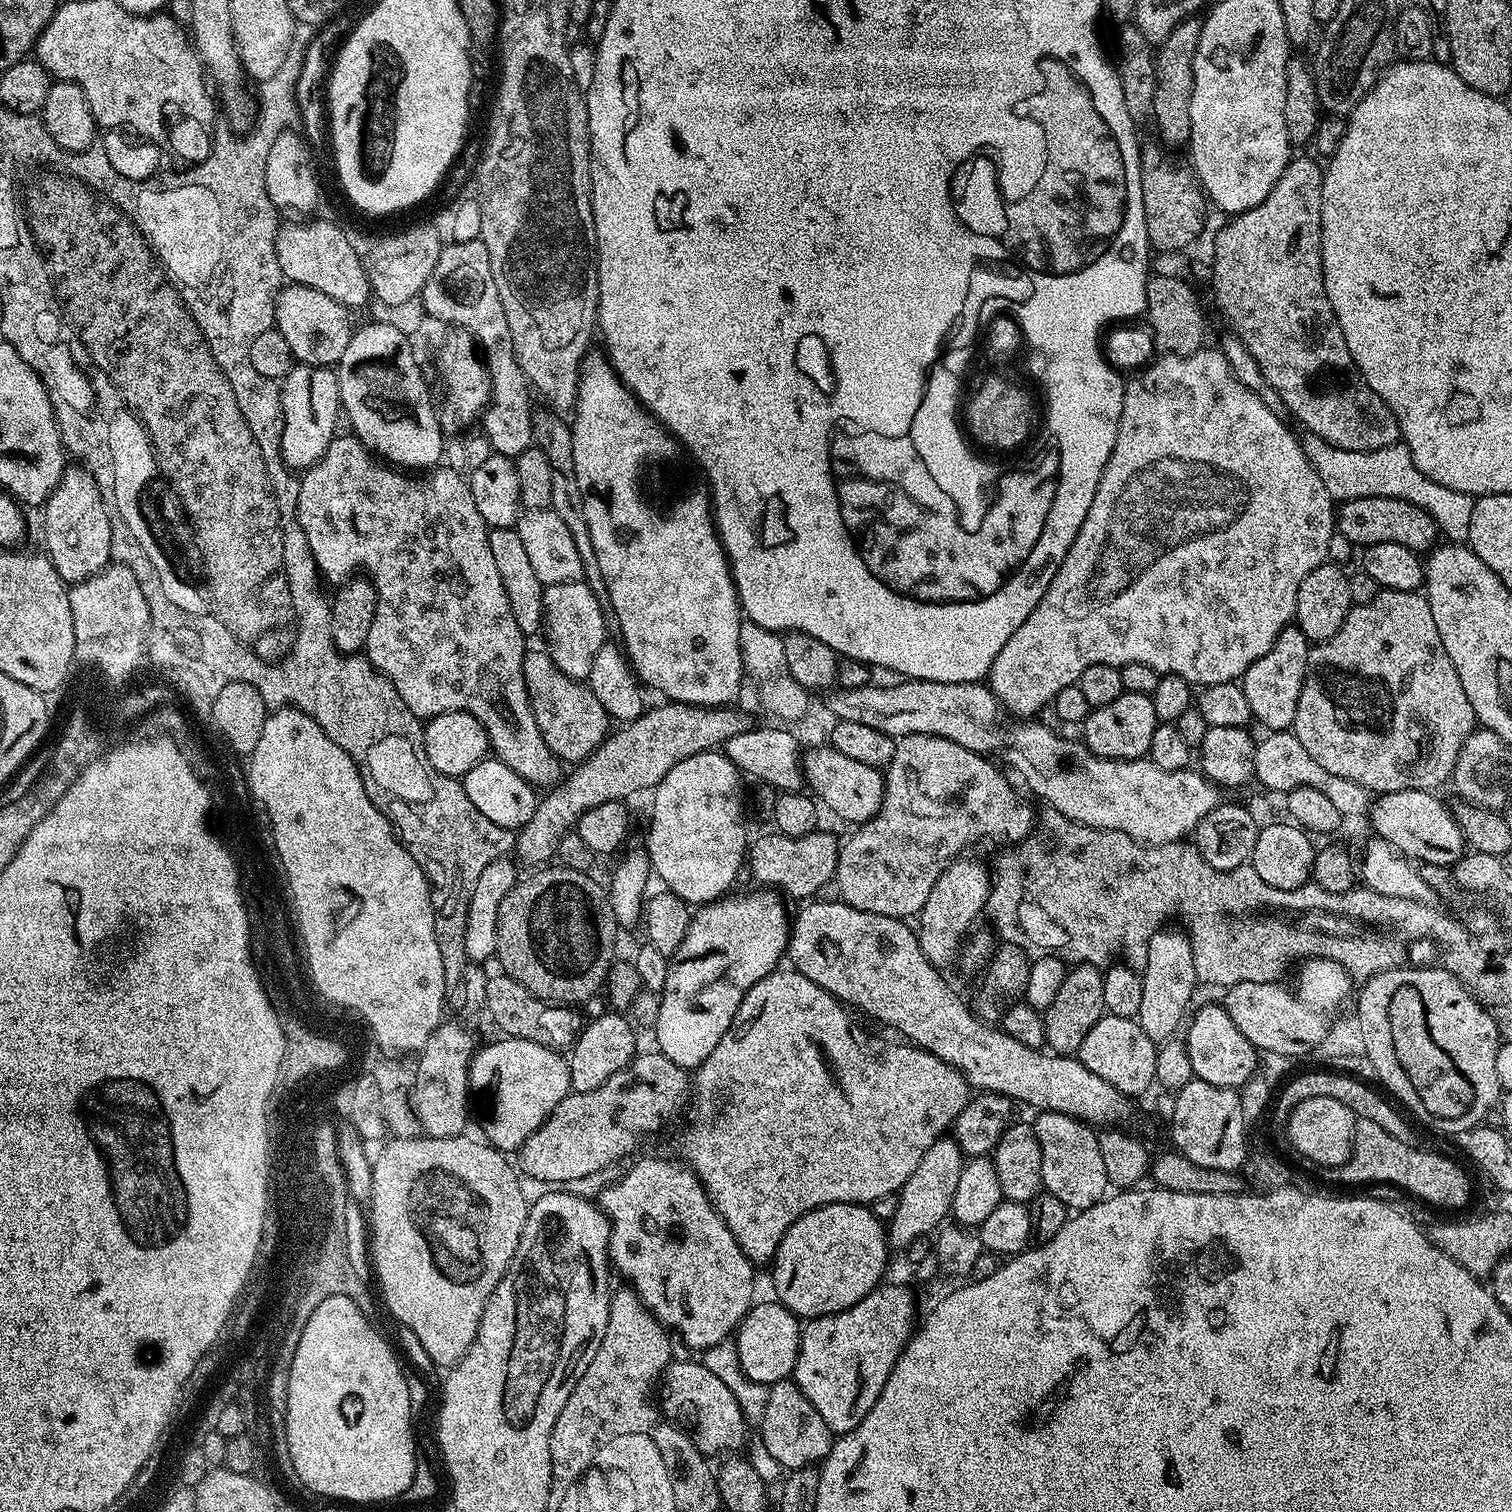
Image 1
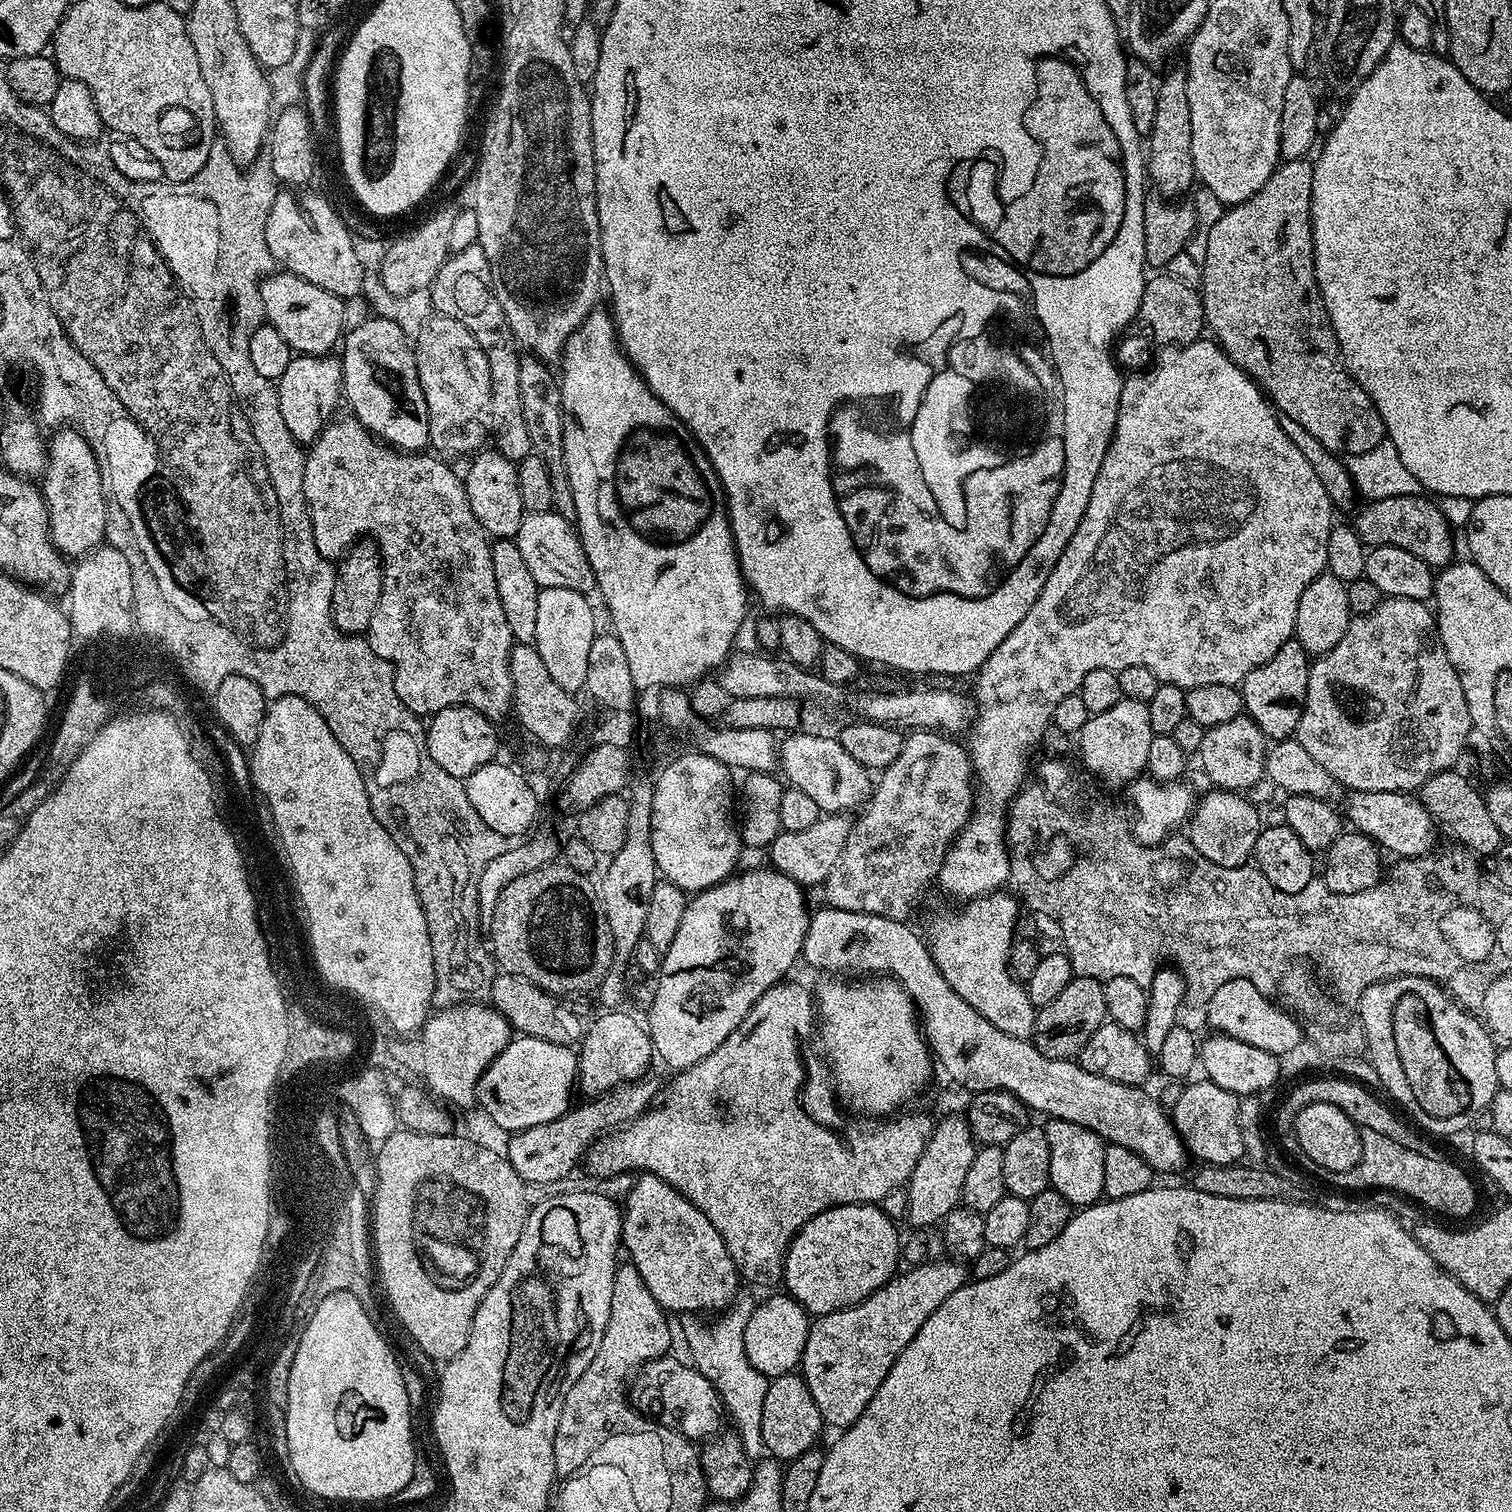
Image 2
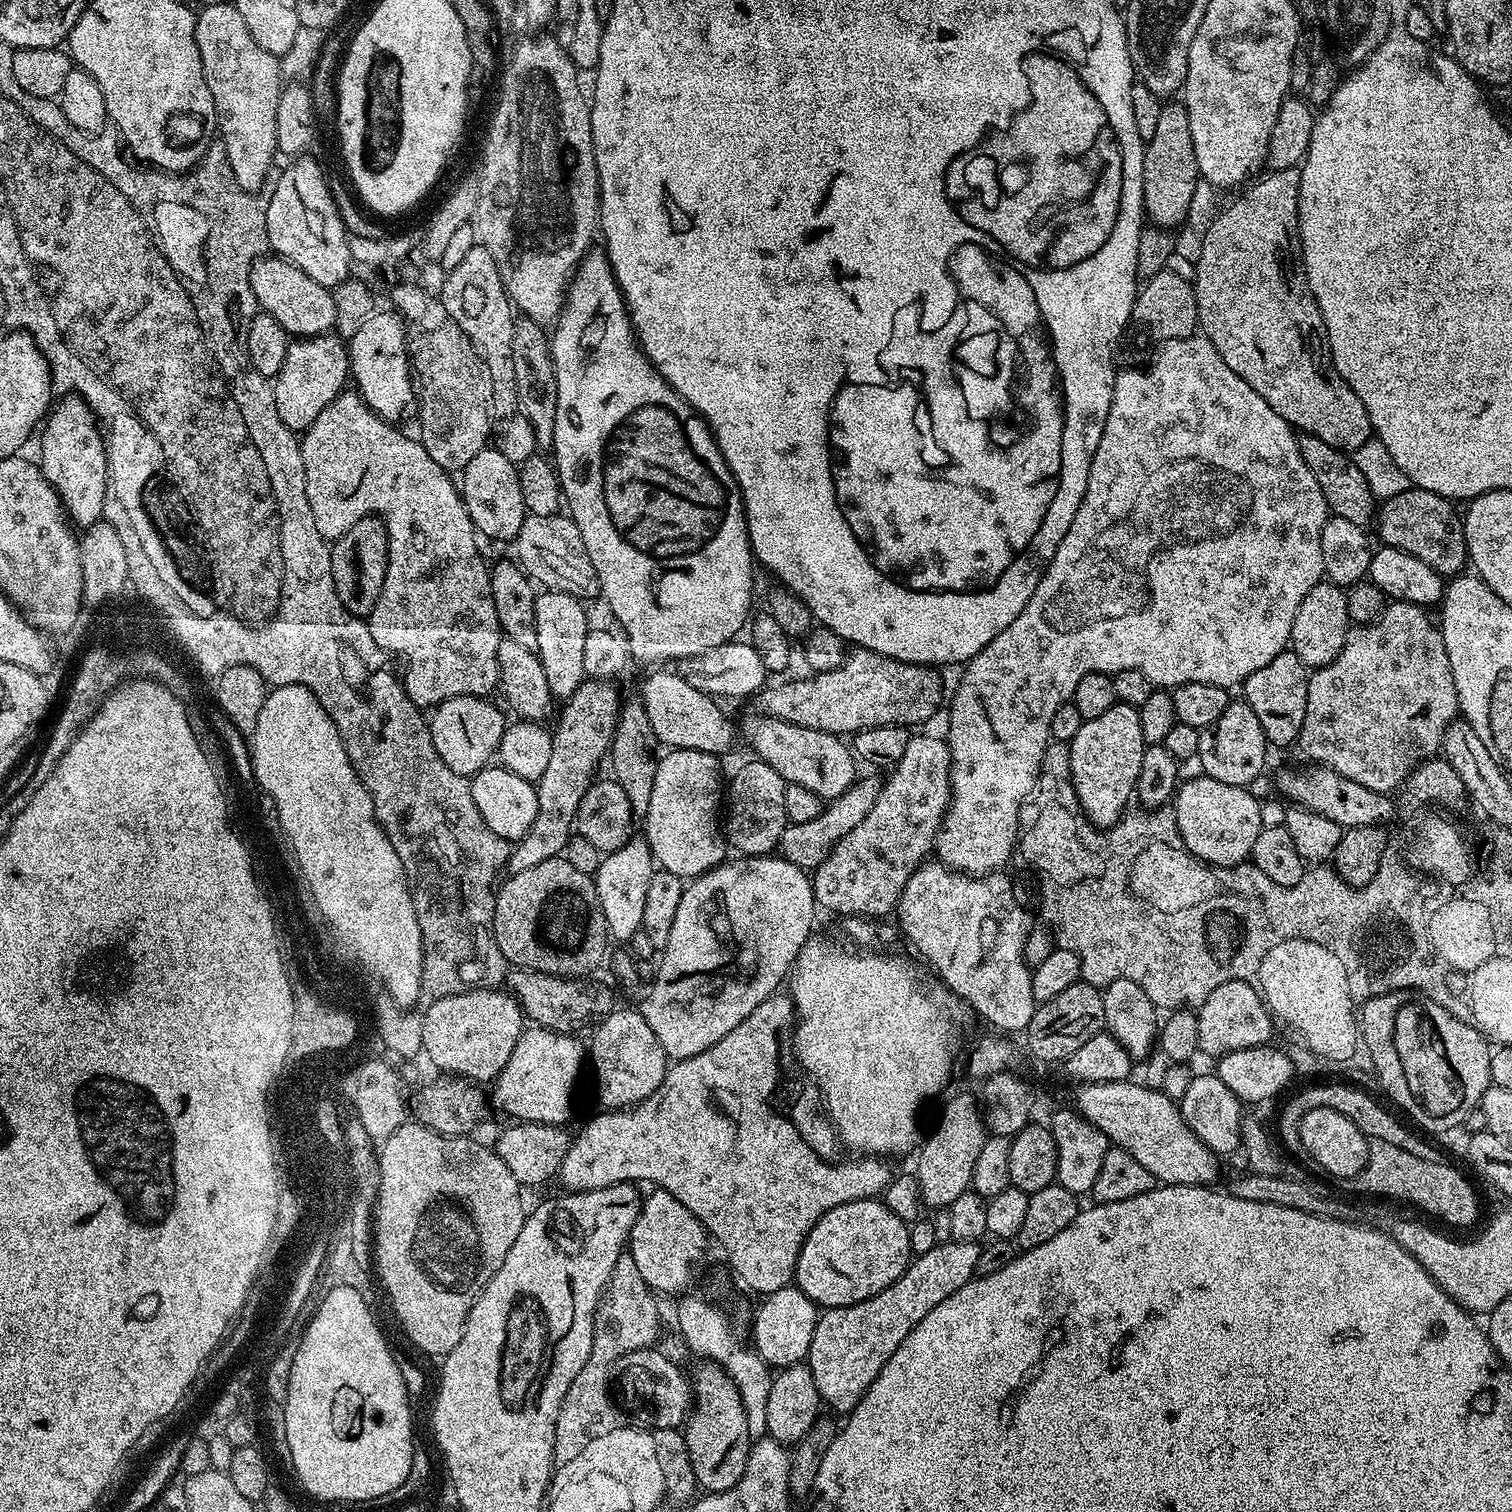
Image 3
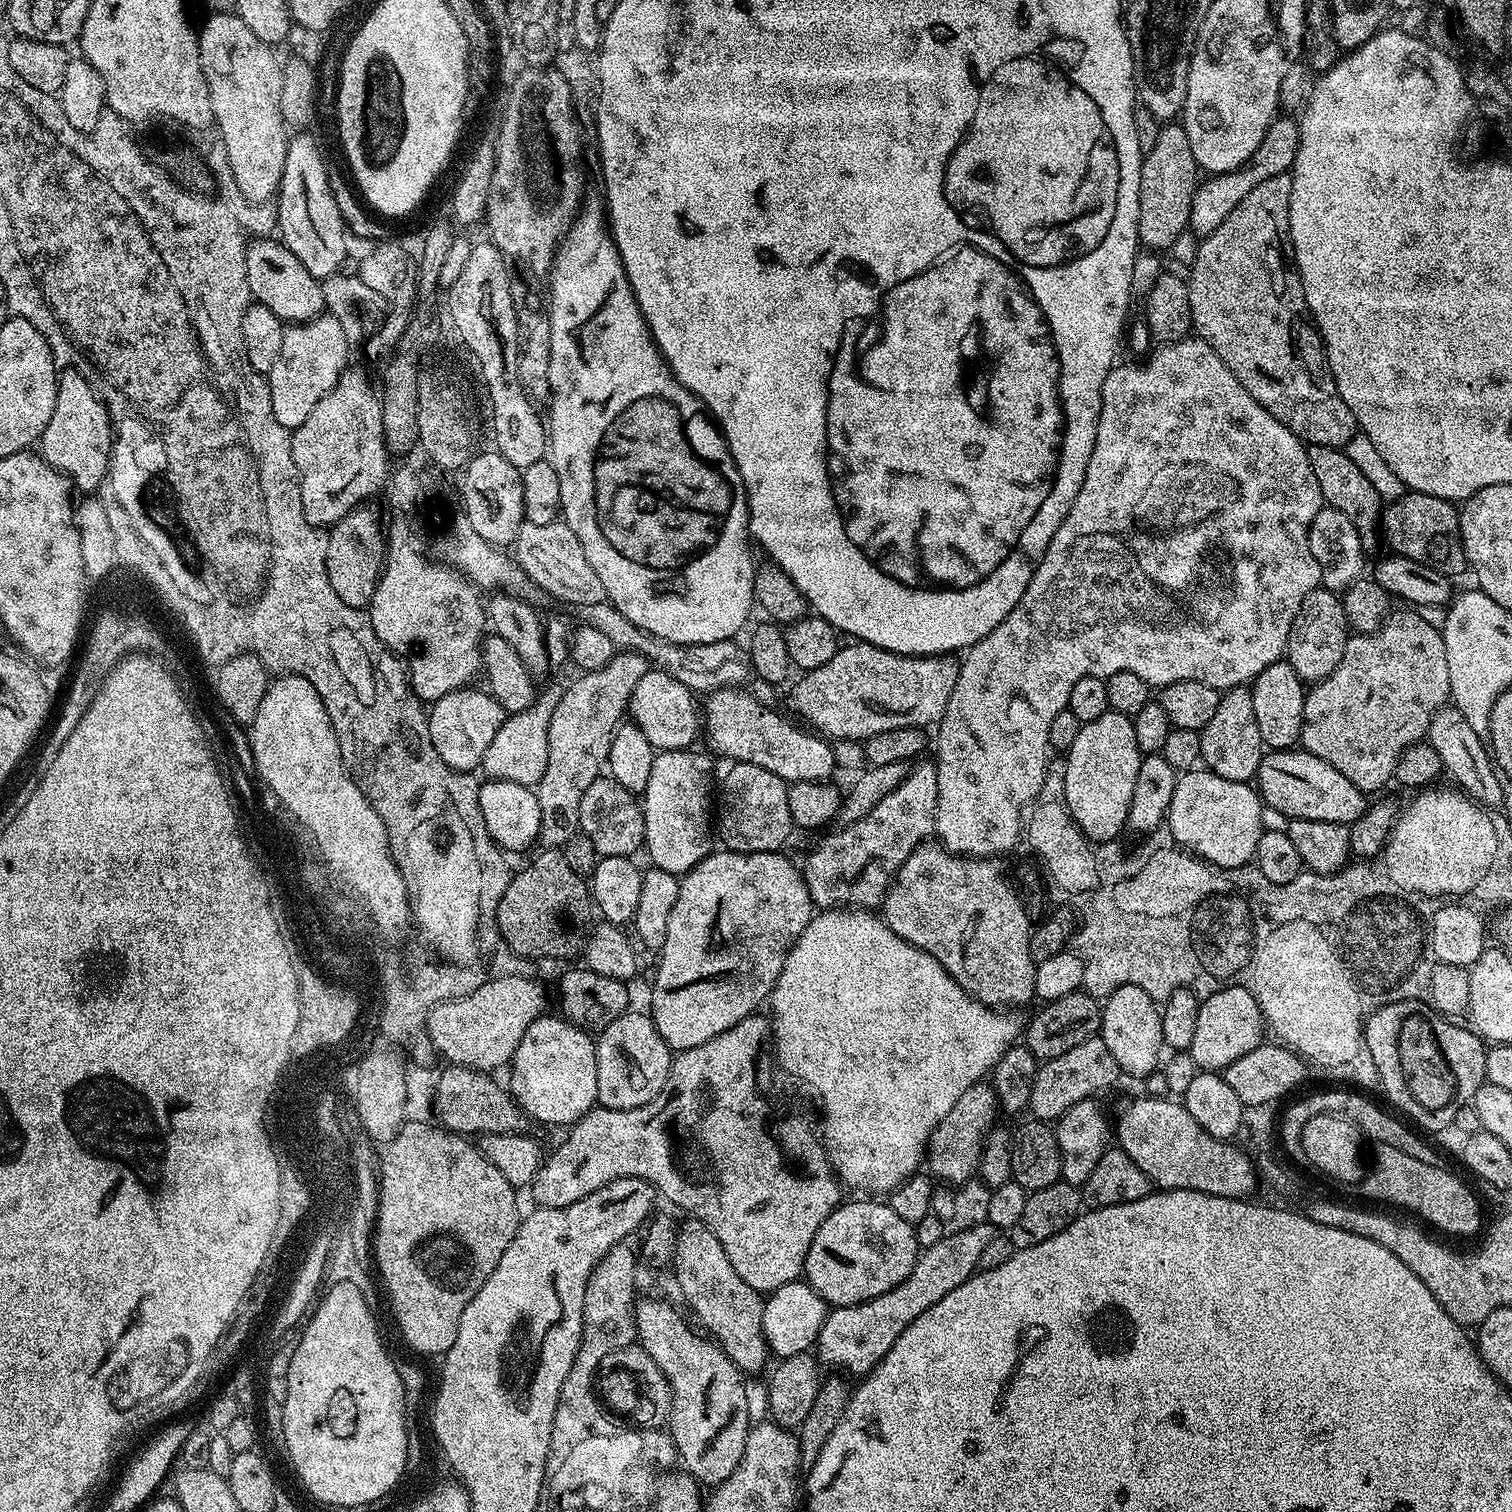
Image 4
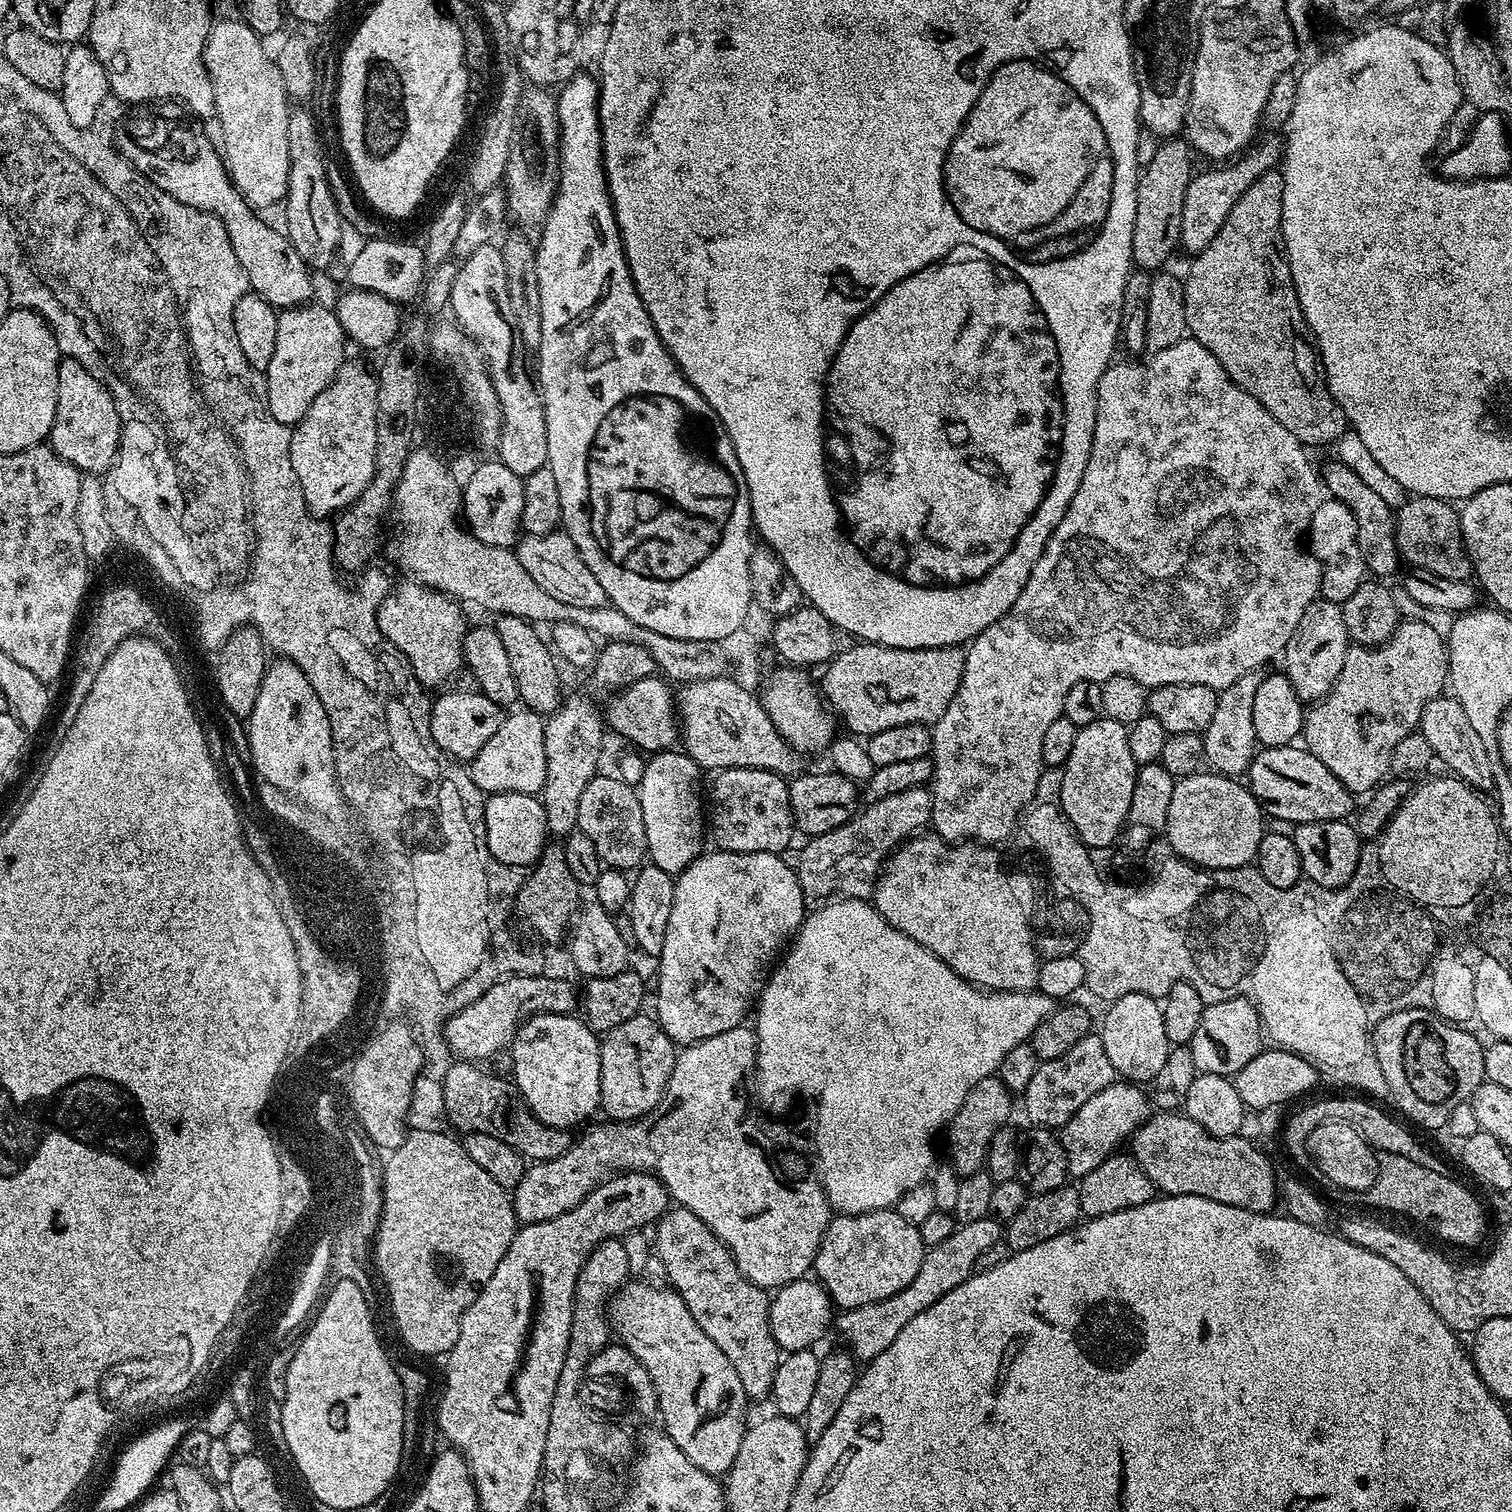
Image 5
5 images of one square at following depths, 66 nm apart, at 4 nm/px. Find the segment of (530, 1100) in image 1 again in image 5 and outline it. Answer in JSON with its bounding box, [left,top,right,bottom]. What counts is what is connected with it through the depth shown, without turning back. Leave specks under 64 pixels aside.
[510,1012,600,1130]

